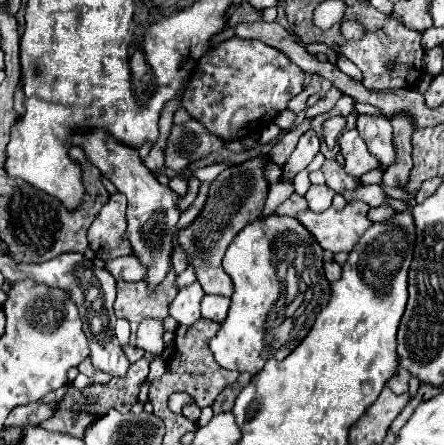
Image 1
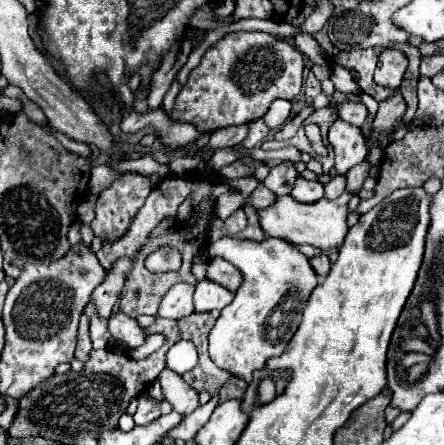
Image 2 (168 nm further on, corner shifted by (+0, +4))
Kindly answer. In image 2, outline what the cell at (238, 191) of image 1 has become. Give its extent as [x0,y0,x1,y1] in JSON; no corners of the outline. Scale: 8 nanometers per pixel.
[207,258,243,292]

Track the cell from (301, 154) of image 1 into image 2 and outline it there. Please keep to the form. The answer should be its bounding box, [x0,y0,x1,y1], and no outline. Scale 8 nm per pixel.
[263,162,297,196]

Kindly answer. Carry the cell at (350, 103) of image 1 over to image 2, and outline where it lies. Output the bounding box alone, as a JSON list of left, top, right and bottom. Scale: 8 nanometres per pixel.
[305,106,337,138]

